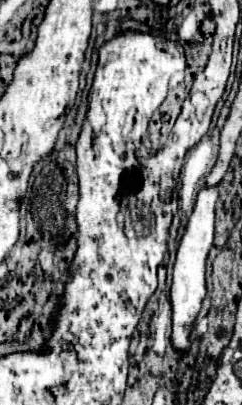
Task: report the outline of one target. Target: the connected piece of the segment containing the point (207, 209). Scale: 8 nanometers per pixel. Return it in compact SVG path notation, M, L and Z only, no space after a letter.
M203 186L197 194L197 202L193 214L189 216L185 234L177 248L177 260L173 266L173 284L171 284L171 306L173 306L173 346L187 354L189 348L189 334L195 322L197 312L201 310L201 302L207 294L205 288L205 260L213 246L213 232L215 232L215 202L219 198L219 186Z

